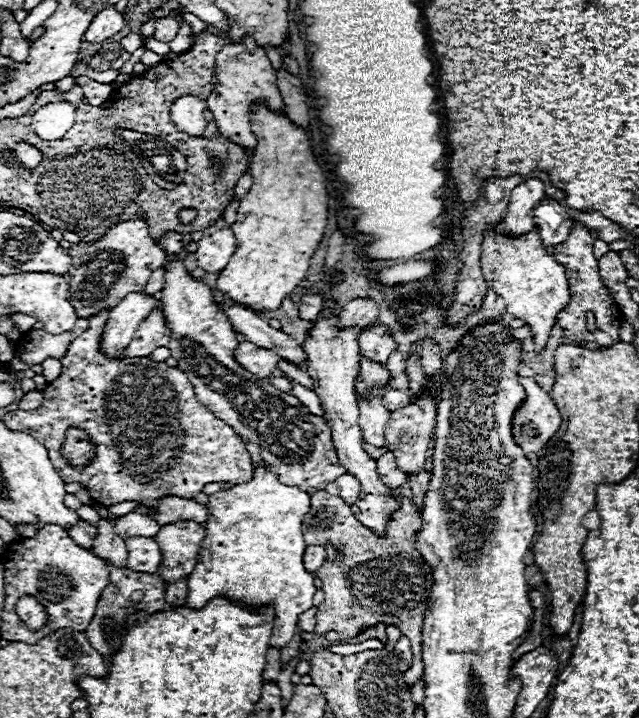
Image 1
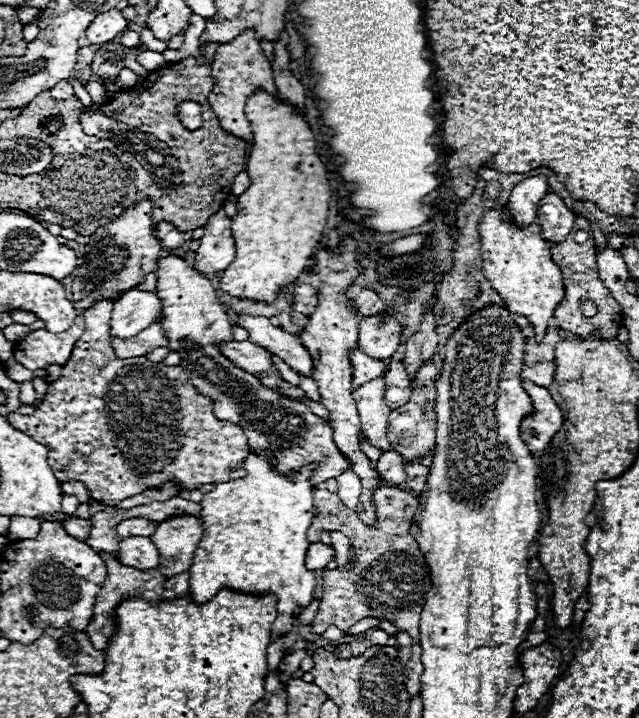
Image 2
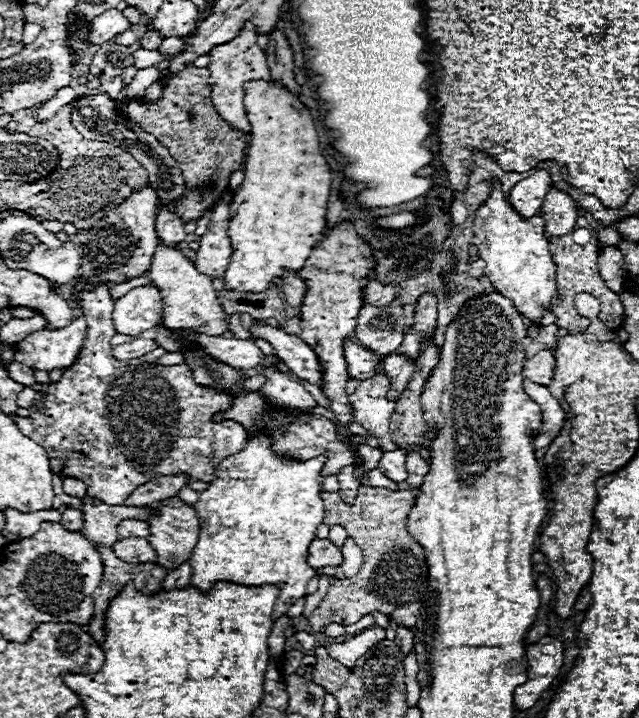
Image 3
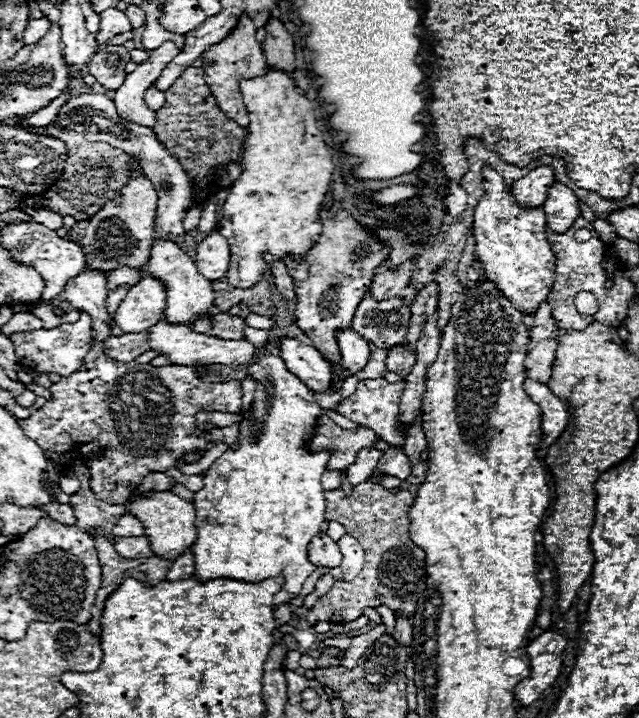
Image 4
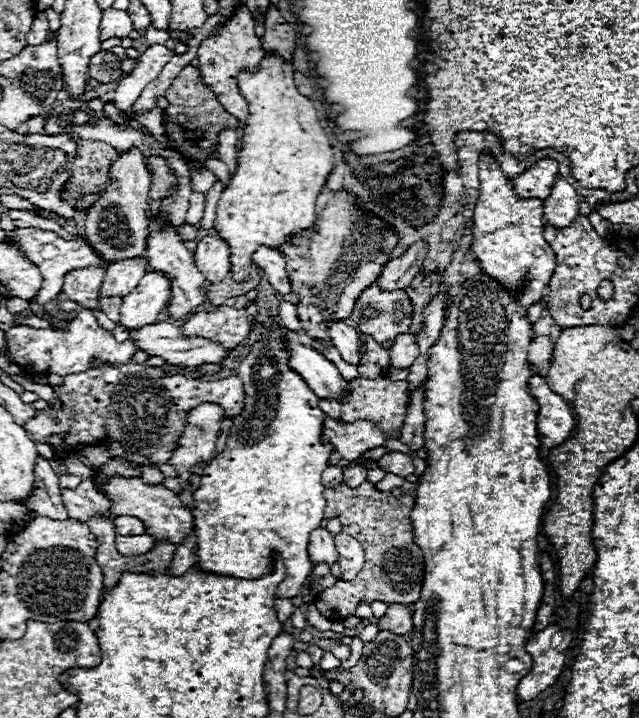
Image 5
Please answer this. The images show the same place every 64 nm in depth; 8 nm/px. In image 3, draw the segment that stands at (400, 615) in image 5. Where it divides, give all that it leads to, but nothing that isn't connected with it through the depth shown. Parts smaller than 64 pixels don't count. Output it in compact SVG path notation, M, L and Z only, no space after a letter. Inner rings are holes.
M398 626L398 634L396 634L394 642L398 642L398 646L402 648L404 654L410 654L410 650L412 650L412 638L414 638L412 630L406 630L404 626Z

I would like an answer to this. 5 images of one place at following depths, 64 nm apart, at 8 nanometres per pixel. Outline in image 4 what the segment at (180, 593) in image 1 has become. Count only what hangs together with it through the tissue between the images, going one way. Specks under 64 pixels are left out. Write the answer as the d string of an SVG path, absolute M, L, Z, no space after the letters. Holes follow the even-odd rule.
M192 546L182 552L170 566L168 574L166 574L166 580L182 580L182 578L188 578L190 574L194 574L194 554L192 554Z

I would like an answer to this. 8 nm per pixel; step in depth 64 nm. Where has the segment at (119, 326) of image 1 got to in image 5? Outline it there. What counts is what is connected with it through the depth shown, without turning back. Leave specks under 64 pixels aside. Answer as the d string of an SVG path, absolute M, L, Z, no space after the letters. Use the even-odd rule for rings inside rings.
M148 272L142 282L122 300L120 322L128 330L154 324L168 302L170 278L160 272Z

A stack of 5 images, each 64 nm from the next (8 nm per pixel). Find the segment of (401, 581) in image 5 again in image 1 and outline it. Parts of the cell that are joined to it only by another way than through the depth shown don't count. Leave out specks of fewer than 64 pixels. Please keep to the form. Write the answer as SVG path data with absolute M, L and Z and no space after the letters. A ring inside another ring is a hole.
M318 490L318 494L312 494L312 506L310 506L310 514L306 514L306 524L302 526L306 544L326 544L332 542L336 548L344 546L344 554L338 556L334 562L324 562L316 576L322 580L322 590L324 590L324 602L318 604L318 614L316 614L316 634L326 634L328 630L336 630L340 634L340 638L354 638L356 630L360 626L374 626L378 622L384 624L392 624L398 626L400 632L404 636L410 638L412 644L412 654L414 654L414 662L410 666L410 670L404 672L406 684L412 688L422 676L424 676L424 662L422 662L422 616L428 604L428 596L432 590L432 570L430 566L424 562L424 558L420 556L420 552L414 548L416 544L416 532L422 526L422 518L420 512L416 510L412 498L404 498L396 492L392 492L392 496L396 498L396 502L400 502L400 508L392 512L388 524L386 524L386 534L378 536L372 530L368 530L363 526L352 514L350 506L339 496L332 496L326 490Z

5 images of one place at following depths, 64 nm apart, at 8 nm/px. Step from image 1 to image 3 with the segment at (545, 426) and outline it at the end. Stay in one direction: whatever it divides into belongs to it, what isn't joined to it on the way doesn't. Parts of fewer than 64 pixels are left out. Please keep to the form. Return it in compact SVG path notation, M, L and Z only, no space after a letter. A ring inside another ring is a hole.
M526 380L524 382L524 390L542 408L542 426L540 426L540 434L534 440L534 448L536 450L538 448L546 448L560 434L560 430L564 426L564 420L566 420L564 418L564 410L562 410L560 402L550 394L550 390L546 386L540 386L536 382Z

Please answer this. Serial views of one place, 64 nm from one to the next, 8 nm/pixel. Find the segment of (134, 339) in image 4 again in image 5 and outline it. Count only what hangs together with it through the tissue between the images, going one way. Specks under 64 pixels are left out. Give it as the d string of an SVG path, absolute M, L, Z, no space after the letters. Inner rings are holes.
M82 308L64 332L54 332L48 328L12 326L10 330L6 330L6 350L10 358L30 374L36 372L36 374L70 376L70 374L80 374L82 370L88 370L94 360L110 362L110 364L128 362L130 356L138 350L138 346L134 346L134 342L130 340L116 342L108 330L98 326L94 314Z

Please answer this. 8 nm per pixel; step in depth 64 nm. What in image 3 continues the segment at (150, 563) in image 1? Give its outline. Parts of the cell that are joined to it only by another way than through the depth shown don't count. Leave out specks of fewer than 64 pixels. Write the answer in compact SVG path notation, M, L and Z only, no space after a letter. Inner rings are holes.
M124 538L114 544L114 554L124 562L156 562L156 552L146 538Z

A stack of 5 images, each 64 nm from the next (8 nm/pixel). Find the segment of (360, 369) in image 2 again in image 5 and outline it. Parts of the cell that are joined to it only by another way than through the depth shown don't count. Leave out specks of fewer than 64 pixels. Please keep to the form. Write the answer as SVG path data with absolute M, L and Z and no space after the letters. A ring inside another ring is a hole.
M328 322L328 338L348 364L360 364L358 332L352 326L348 326L346 322Z

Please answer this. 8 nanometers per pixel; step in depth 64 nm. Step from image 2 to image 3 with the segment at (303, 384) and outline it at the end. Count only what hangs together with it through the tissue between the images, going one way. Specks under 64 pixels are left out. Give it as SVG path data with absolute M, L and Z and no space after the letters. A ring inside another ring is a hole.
M302 382L302 384L304 384L304 388L306 388L306 390L310 390L310 394L312 394L312 398L316 400L316 404L318 404L318 406L328 408L330 400L328 400L328 398L324 398L324 394L322 394L322 390L320 390L318 386L314 386L314 384L310 384L310 382Z

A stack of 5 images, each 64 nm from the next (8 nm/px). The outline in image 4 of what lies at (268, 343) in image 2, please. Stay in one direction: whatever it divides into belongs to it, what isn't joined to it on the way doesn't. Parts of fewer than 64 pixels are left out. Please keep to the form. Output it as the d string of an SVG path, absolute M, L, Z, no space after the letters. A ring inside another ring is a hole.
M282 338L280 340L280 356L286 362L288 370L302 378L306 386L314 392L332 392L330 382L334 380L334 372L330 362L322 358L322 354L296 338Z

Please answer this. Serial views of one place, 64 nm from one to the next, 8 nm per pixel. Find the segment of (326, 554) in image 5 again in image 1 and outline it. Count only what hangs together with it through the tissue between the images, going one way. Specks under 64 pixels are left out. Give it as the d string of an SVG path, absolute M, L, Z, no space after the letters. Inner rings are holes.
M308 546L306 554L304 554L304 562L306 562L306 570L316 572L326 562L326 548L324 546Z

